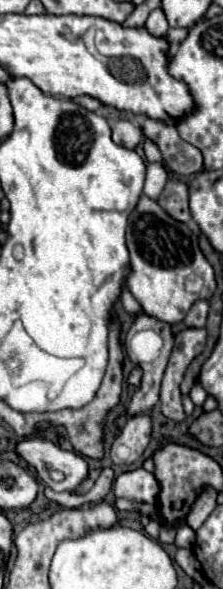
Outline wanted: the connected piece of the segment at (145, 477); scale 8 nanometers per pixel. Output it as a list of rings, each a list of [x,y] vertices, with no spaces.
[[[145,469],[125,471],[119,477],[115,477],[113,493],[115,493],[115,497],[127,497],[127,499],[155,503],[157,481],[153,479],[153,473],[149,473]]]

